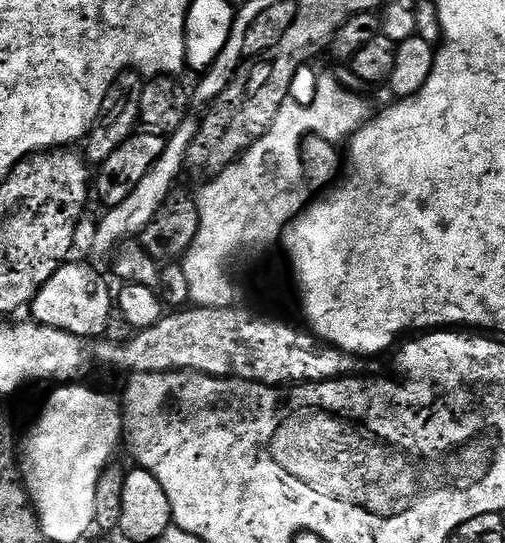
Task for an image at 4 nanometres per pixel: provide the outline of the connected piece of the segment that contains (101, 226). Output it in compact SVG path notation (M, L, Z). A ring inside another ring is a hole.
M186 122L173 130L166 139L163 154L156 160L155 166L143 176L142 182L115 208L108 209L98 224L91 240L91 252L97 258L108 259L116 251L117 245L144 233L155 214L172 195L174 184L186 167L186 154L191 142L197 136L198 125ZM173 188L173 189L172 189Z

